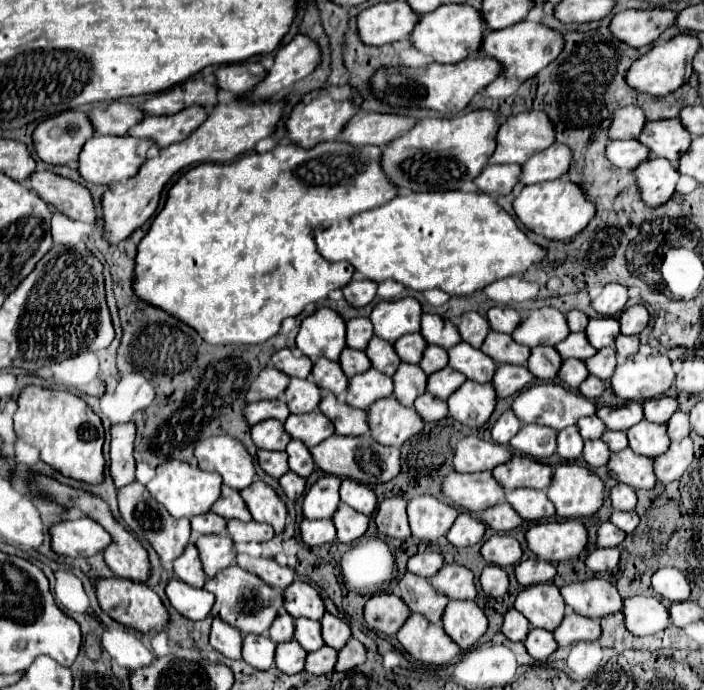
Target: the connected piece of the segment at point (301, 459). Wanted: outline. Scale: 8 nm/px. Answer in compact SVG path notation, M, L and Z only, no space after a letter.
M290 441L288 447L286 447L286 453L288 453L288 463L290 463L290 469L302 477L308 477L314 469L316 469L316 463L312 461L312 453L310 449L300 443L300 441Z

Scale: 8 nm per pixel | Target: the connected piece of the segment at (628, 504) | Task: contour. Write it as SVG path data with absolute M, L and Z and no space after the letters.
M618 483L618 485L612 489L610 497L612 497L612 507L614 507L616 511L634 511L634 509L636 509L638 497L636 497L636 489L632 489L630 485Z

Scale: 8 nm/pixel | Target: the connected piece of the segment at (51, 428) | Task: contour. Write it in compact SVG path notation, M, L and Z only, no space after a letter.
M26 387L18 397L18 411L14 413L14 431L18 439L26 441L28 445L36 447L40 451L40 459L46 461L50 467L54 467L64 477L84 481L88 485L100 485L104 481L104 429L100 417L74 393L70 391L52 391L42 387Z

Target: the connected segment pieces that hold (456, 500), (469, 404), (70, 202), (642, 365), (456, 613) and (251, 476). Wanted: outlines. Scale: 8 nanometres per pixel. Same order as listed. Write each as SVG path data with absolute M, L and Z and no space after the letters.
M452 471L442 483L444 495L458 507L480 513L500 501L504 501L504 489L492 477L492 473L458 473Z
M466 381L450 395L448 417L468 427L482 427L490 419L496 399L492 383L476 385L476 381Z
M38 169L36 173L32 173L30 185L44 201L52 203L66 217L88 225L96 225L98 221L96 205L94 205L92 193L84 185L44 169Z
M636 353L618 363L610 385L614 393L626 401L646 401L664 395L672 387L668 381L674 381L674 377L672 361L666 355L644 357Z
M450 601L442 617L446 633L462 647L472 647L488 629L488 619L476 601Z
M228 435L208 437L194 451L198 467L204 471L218 471L224 479L224 485L232 489L246 489L256 479L254 459L248 449Z

